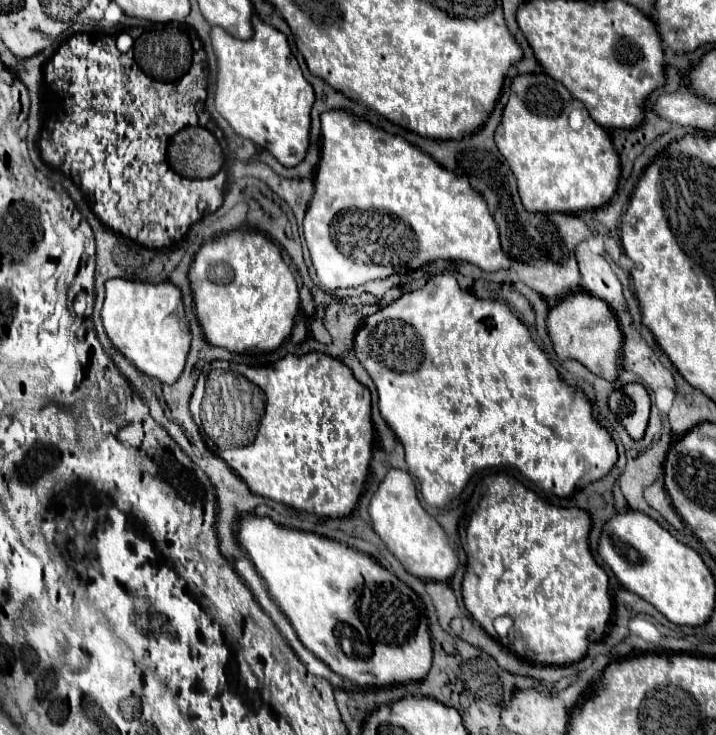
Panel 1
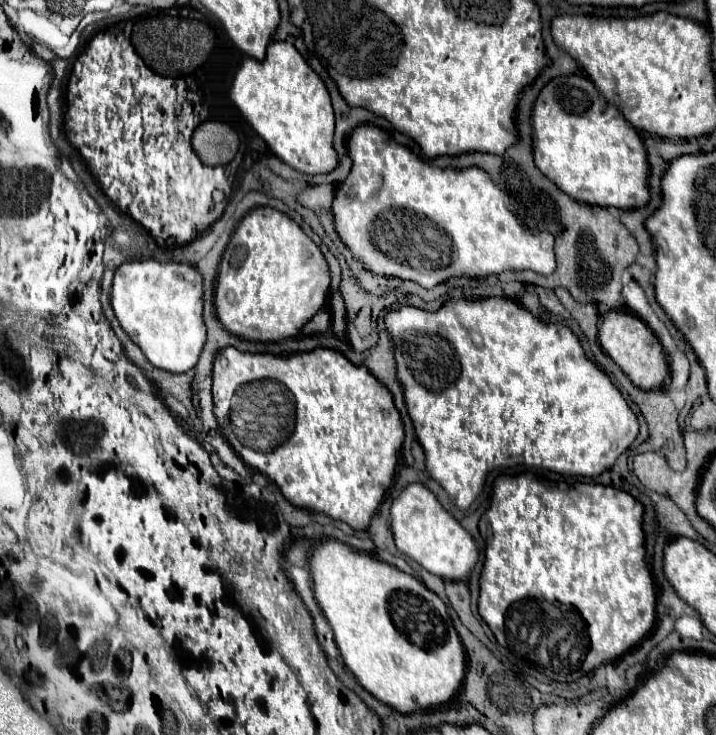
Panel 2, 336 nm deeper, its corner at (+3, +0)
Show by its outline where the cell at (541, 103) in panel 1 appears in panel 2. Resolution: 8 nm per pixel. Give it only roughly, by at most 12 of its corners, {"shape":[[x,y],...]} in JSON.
{"shape":[[585,75],[549,81],[537,167],[569,197],[649,203],[643,139]]}

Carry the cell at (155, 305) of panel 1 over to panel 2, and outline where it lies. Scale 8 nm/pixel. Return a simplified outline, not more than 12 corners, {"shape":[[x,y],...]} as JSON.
{"shape":[[123,263],[111,305],[155,367],[187,373],[207,335],[193,265]]}

